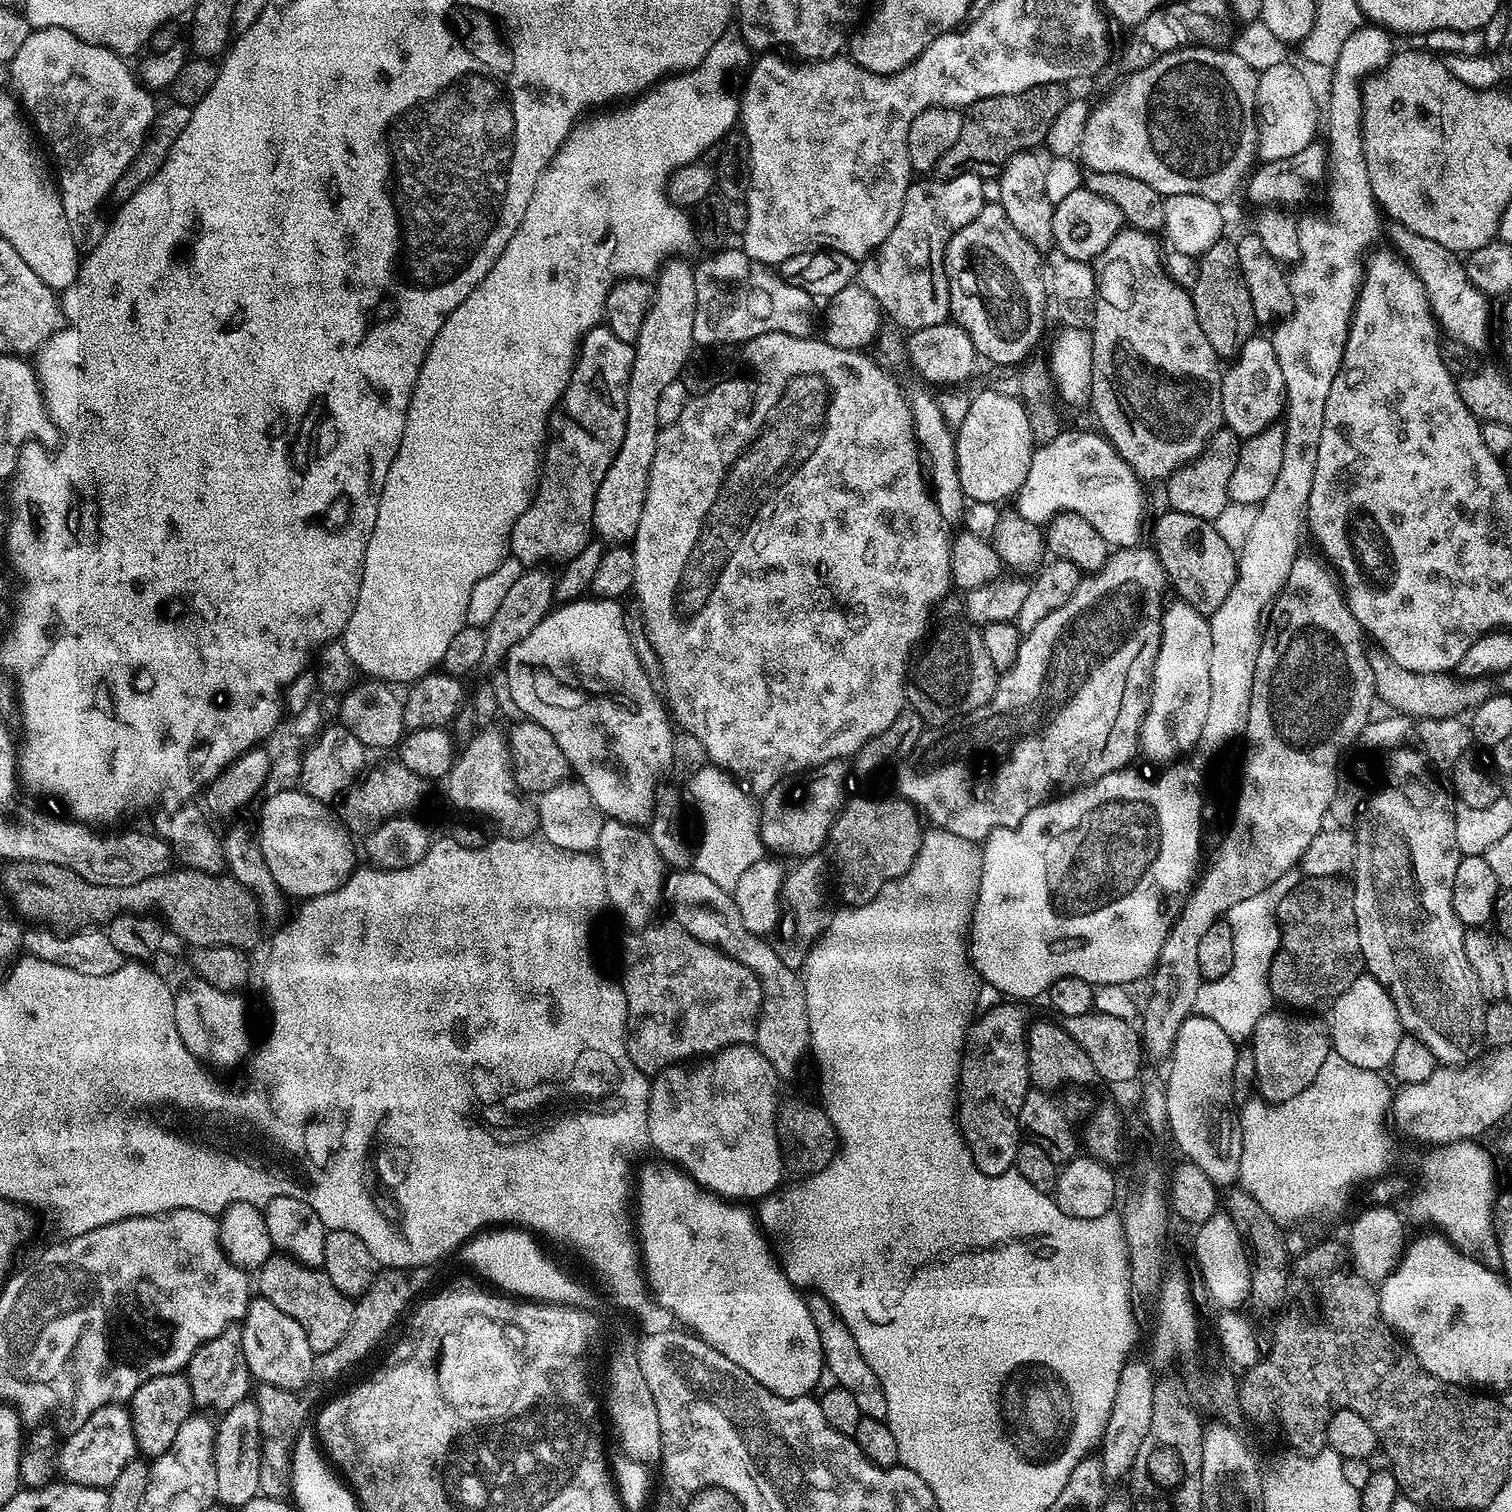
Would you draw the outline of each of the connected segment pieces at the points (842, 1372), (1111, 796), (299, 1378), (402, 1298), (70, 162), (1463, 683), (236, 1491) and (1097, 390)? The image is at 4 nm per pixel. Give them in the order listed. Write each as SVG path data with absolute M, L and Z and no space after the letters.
M823 1298L808 1300L810 1318L814 1318L814 1330L818 1330L818 1342L822 1342L822 1354L827 1375L833 1376L835 1383L841 1388L850 1390L858 1402L858 1410L864 1417L887 1421L886 1394L882 1394L882 1386L878 1382L878 1374L866 1366L866 1358L862 1358L862 1350L858 1350L858 1342L854 1342L854 1334L850 1332L846 1322L831 1302Z
M1132 771L1111 772L1093 784L1085 784L1067 794L1057 795L1045 804L1039 804L1017 828L996 828L983 841L982 878L970 929L970 959L979 979L983 983L985 980L990 987L1005 992L1008 995L1005 997L1020 1002L1025 1002L1031 996L1043 997L1048 987L1058 982L1058 978L1082 978L1094 986L1128 986L1131 980L1140 980L1143 976L1145 979L1156 967L1162 942L1166 942L1168 933L1172 931L1174 917L1197 879L1196 867L1200 864L1201 795L1189 791L1183 783L1155 784Z
M249 1299L242 1321L242 1350L253 1381L275 1388L300 1390L311 1376L314 1353L310 1350L306 1330L302 1330L290 1314L278 1310L278 1306L269 1300Z
M384 1268L377 1271L376 1281L368 1287L363 1296L355 1301L350 1330L346 1330L342 1342L338 1342L338 1346L334 1346L334 1350L320 1356L324 1361L320 1369L324 1371L325 1375L332 1376L332 1373L347 1368L348 1364L352 1364L357 1357L363 1356L364 1352L367 1352L368 1348L376 1343L379 1331L389 1329L391 1315L396 1315L400 1308L405 1307L408 1297L414 1298L418 1295L410 1278L412 1279L412 1276L407 1268Z
M38 28L32 30L24 43L22 43L22 48L14 54L10 61L13 84L11 87L14 89L23 111L26 113L27 119L31 121L39 135L40 132L44 135L44 140L48 143L48 148L52 151L53 158L56 159L56 168L60 171L58 187L60 189L60 197L62 198L62 206L64 207L68 223L73 226L86 223L99 210L100 203L104 199L107 201L111 197L113 186L118 182L118 178L122 178L122 174L130 166L130 162L134 162L134 158L140 153L140 148L143 146L145 138L151 132L152 126L156 122L158 107L156 108L155 102L152 101L153 93L140 83L137 73L133 69L131 72L128 69L128 64L129 61L125 57L119 56L117 52L112 52L109 48L103 48L97 44L86 42L82 38L70 34L70 30L62 30L61 28Z
M1379 650L1369 651L1368 661L1374 674L1377 697L1381 701L1385 700L1393 708L1393 713L1408 718L1416 716L1421 721L1435 722L1438 719L1459 717L1464 711L1467 713L1473 706L1482 703L1490 692L1483 679L1461 679L1446 672L1411 672L1398 666L1398 662Z
M249 1398L230 1406L219 1417L213 1438L214 1479L218 1481L216 1499L226 1507L239 1510L244 1504L260 1495L260 1427L258 1406Z
M1125 226L1112 239L1110 246L1106 246L1106 250L1102 250L1102 254L1096 257L1094 269L1099 299L1096 301L1096 320L1090 329L1093 348L1090 409L1092 408L1097 422L1100 423L1099 431L1116 447L1116 453L1134 469L1137 476L1144 482L1149 482L1148 480L1167 481L1172 473L1188 464L1208 445L1208 440L1222 427L1224 419L1222 414L1222 382L1224 381L1222 361L1217 356L1214 346L1210 346L1206 334L1202 334L1202 326L1198 326L1198 314L1194 314L1191 291L1169 276L1165 257L1162 254L1160 257L1160 244L1155 238L1156 236L1151 232Z

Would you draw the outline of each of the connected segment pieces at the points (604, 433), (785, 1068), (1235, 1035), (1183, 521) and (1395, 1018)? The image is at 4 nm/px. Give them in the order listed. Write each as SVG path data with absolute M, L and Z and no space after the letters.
M607 326L592 328L581 341L568 389L550 417L532 504L512 527L510 552L520 564L563 565L594 539L594 498L626 434L628 379L635 353L633 345L622 342Z
M674 870L666 878L666 900L672 903L671 919L681 924L694 938L714 946L720 952L725 952L730 959L742 962L751 972L755 972L760 980L760 989L764 991L764 1006L760 1009L760 1020L756 1024L756 1039L754 1046L774 1066L777 1077L787 1082L800 1068L804 1055L809 1055L812 1047L812 1031L808 1021L808 1007L804 993L804 981L799 975L792 973L792 968L768 945L769 941L763 936L746 930L746 922L742 922L742 914L738 914L736 897L729 889L718 886L718 882L710 882L706 874L695 870Z
M1299 869L1282 874L1259 894L1232 906L1227 914L1231 933L1234 934L1234 966L1222 979L1203 981L1195 999L1194 1014L1209 1018L1238 1044L1247 1041L1260 1018L1271 1011L1274 997L1269 986L1269 968L1280 947L1280 927L1276 917L1282 899L1290 894L1302 879Z
M1171 510L1156 520L1156 544L1169 585L1181 601L1187 603L1204 617L1211 617L1230 594L1236 582L1237 553L1228 540L1216 529L1211 520L1194 518L1194 514L1182 514Z
M1361 974L1346 994L1335 1001L1331 1012L1331 1045L1335 1055L1359 1069L1380 1072L1391 1065L1398 1043L1406 1033L1393 999L1375 976Z

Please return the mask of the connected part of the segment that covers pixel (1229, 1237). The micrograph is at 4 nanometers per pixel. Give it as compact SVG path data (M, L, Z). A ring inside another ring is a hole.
M1218 1210L1205 1224L1195 1229L1196 1237L1192 1240L1192 1250L1204 1278L1208 1296L1220 1310L1240 1310L1244 1303L1249 1303L1252 1291L1252 1268L1250 1252L1246 1247L1245 1233L1234 1226L1227 1211Z

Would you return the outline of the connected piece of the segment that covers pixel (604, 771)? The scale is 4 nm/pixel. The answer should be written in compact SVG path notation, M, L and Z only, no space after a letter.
M581 598L573 600L570 604L553 607L547 616L534 626L534 630L526 638L514 646L508 652L506 665L508 664L508 692L512 695L512 700L516 703L516 708L521 712L520 716L529 721L540 724L553 735L554 742L558 744L562 753L568 759L568 767L574 773L575 779L590 790L590 798L594 798L597 808L605 817L613 820L620 820L624 824L634 824L637 826L651 825L653 817L658 812L658 796L656 791L660 788L660 779L672 767L672 742L674 739L674 724L670 719L669 709L665 701L656 693L656 688L652 685L652 680L648 677L648 672L644 669L644 664L640 661L640 656L636 653L636 648L632 645L632 636L628 633L628 624L624 621L624 612L620 609L620 600L601 600L599 598Z

